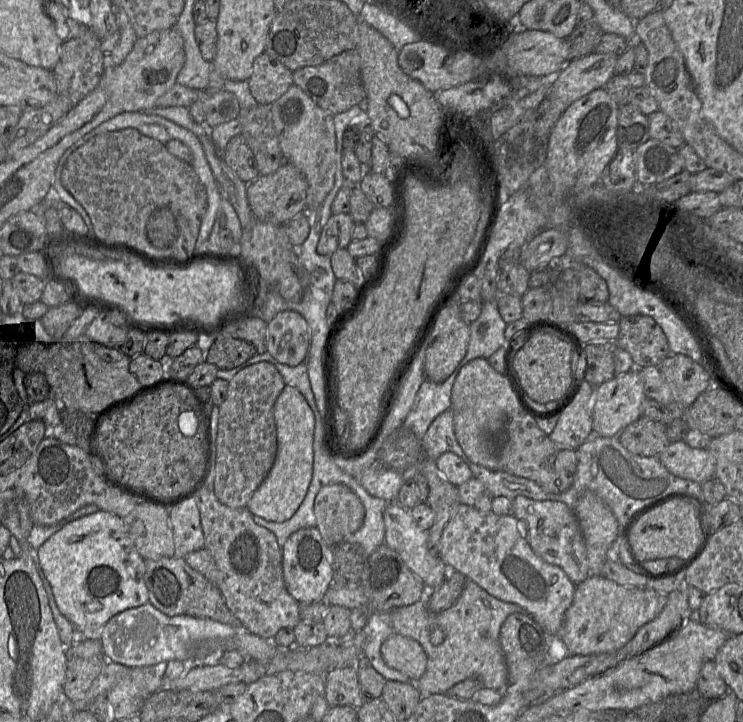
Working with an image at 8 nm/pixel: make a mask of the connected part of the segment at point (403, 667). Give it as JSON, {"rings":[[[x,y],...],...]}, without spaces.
{"rings":[[[391,634],[382,643],[380,652],[389,667],[402,672],[411,680],[418,680],[426,671],[427,656],[421,645],[401,634]]]}

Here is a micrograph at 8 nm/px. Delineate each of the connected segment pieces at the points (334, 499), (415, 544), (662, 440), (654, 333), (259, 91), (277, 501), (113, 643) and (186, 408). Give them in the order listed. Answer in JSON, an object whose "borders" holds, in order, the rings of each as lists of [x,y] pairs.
{"borders":[[[[342,484],[324,486],[314,502],[316,528],[328,546],[347,541],[363,525],[365,508],[357,495]]],[[[388,502],[384,510],[385,543],[399,554],[407,567],[431,589],[438,588],[450,571],[439,556],[433,556],[428,548],[428,530],[421,529],[412,517],[411,510],[406,510],[396,502]]],[[[643,415],[627,425],[618,439],[632,454],[645,457],[658,456],[669,443],[666,425]]],[[[643,314],[623,316],[619,328],[614,343],[629,352],[636,368],[658,366],[669,355],[667,337],[652,317]]],[[[264,52],[254,60],[248,83],[259,104],[271,105],[294,84],[293,71]]],[[[285,385],[273,410],[276,427],[276,456],[268,475],[247,504],[252,515],[281,523],[289,520],[303,502],[313,474],[315,416],[304,396]]],[[[148,602],[113,616],[99,631],[99,639],[107,661],[128,667],[152,667],[172,659],[198,666],[195,664],[195,654],[201,643],[226,639],[238,630],[239,627],[232,627],[209,618],[189,615],[168,616]]],[[[167,384],[131,406],[103,417],[96,431],[94,446],[115,483],[137,487],[160,498],[174,498],[189,491],[201,474],[204,463],[203,417],[188,389]]]]}

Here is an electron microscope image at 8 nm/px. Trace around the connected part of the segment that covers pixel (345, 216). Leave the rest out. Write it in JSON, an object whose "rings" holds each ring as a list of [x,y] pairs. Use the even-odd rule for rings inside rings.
{"rings":[[[350,213],[332,214],[322,230],[317,252],[331,256],[338,249],[347,248],[352,240],[353,227]]]}

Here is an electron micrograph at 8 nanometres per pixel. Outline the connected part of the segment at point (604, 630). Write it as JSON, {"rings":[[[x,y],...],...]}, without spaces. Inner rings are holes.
{"rings":[[[589,575],[575,585],[573,601],[564,614],[558,633],[568,653],[574,655],[619,650],[633,638],[641,626],[661,612],[667,595],[648,587],[620,585],[603,575]]]}

